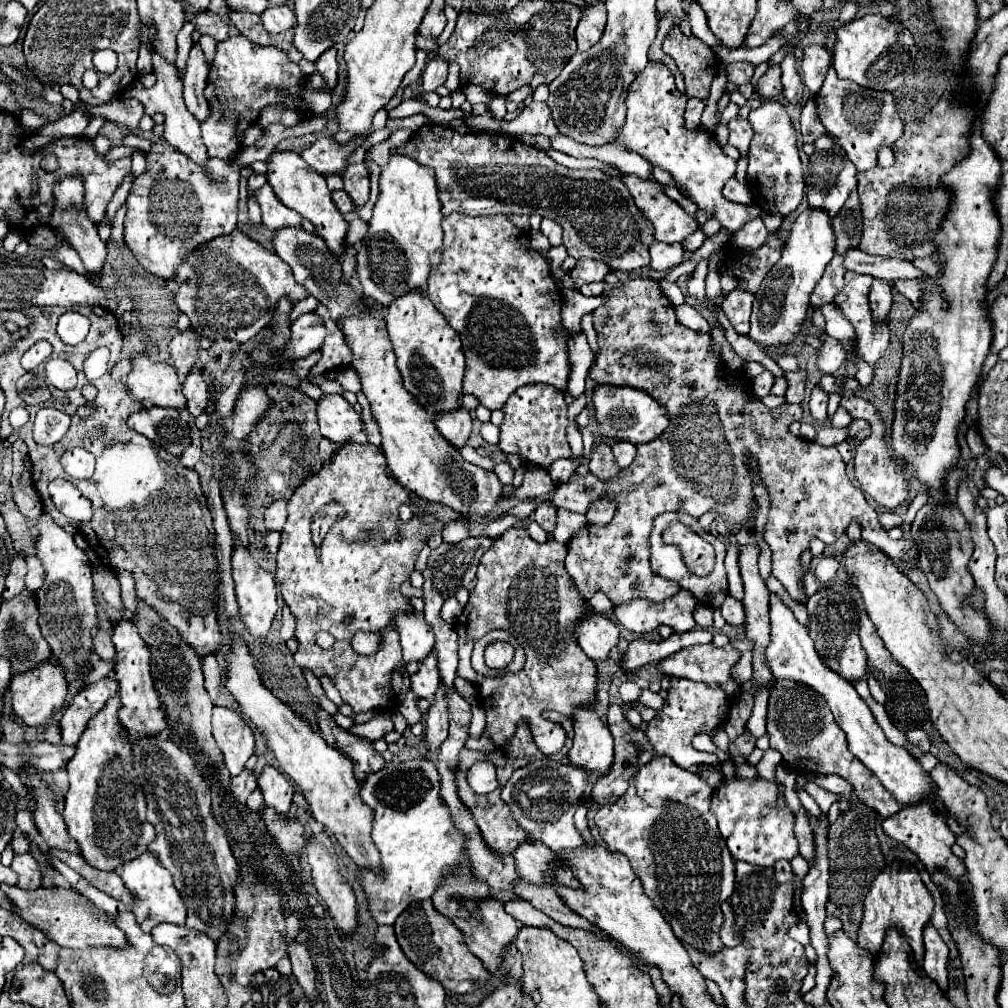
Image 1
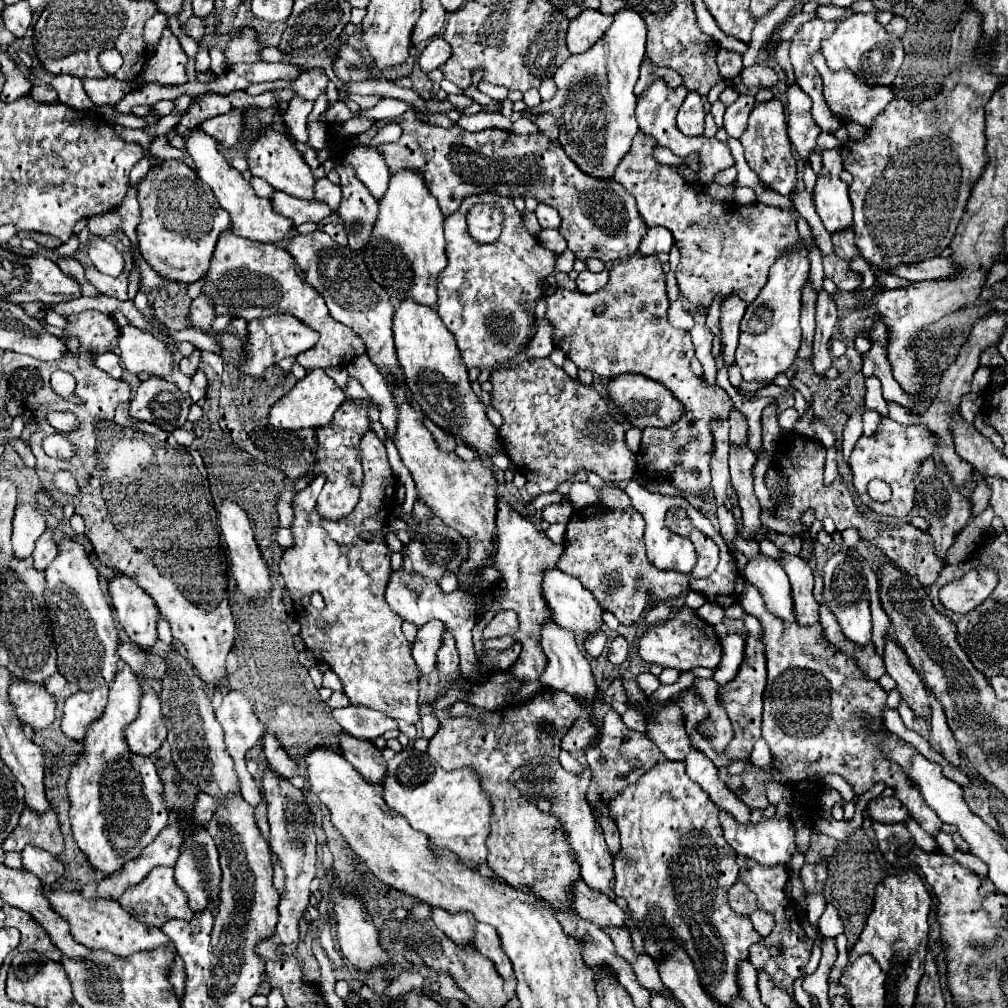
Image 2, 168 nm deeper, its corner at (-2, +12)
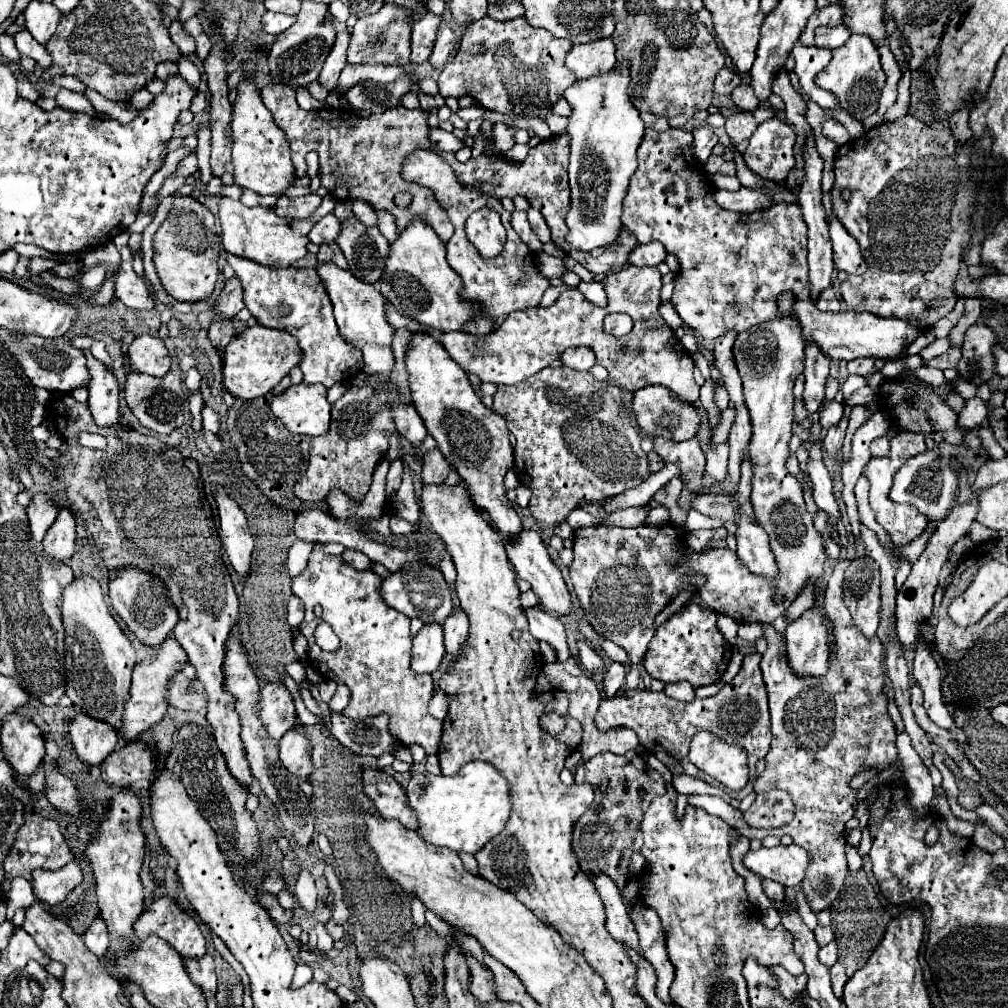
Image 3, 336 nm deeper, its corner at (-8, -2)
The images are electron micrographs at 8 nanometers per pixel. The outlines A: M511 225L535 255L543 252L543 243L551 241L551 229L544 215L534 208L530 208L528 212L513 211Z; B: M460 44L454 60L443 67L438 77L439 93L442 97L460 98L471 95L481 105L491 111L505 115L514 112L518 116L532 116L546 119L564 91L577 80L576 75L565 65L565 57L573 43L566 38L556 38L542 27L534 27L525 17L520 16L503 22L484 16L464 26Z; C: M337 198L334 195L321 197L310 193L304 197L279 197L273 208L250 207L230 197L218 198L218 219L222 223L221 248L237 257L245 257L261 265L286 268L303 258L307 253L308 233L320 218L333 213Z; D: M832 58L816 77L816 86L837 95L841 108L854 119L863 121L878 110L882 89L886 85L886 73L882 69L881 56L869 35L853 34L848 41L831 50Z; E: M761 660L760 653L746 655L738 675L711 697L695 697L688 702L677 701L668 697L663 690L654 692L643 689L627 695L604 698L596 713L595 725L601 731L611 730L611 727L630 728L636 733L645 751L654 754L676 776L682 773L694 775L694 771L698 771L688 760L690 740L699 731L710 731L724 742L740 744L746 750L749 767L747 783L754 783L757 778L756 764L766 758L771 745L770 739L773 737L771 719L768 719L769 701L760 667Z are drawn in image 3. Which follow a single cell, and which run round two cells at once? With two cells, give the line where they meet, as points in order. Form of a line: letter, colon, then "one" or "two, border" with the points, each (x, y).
A: two, border (527, 212), (527, 221), (542, 243)
B: one
C: two, border (323, 198), (314, 212), (307, 218), (286, 218), (280, 216), (273, 207)
D: one
E: one

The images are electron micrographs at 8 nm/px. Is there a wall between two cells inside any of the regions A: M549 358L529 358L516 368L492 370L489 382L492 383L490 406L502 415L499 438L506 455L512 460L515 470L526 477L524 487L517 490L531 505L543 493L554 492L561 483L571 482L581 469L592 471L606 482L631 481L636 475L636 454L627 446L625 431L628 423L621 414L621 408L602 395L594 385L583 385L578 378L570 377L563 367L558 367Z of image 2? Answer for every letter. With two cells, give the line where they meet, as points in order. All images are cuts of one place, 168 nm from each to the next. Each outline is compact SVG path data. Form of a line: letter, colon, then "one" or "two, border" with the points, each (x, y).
A: one

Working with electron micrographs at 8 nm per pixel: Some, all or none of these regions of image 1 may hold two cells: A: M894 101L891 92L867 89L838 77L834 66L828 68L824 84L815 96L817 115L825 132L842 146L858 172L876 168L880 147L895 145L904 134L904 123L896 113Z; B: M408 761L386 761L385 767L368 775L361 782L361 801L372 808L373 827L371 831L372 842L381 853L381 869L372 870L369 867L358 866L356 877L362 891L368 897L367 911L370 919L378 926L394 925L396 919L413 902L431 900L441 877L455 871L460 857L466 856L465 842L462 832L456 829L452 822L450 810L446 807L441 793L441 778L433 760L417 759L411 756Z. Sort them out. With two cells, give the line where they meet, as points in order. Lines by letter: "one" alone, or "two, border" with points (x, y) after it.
A: one
B: one

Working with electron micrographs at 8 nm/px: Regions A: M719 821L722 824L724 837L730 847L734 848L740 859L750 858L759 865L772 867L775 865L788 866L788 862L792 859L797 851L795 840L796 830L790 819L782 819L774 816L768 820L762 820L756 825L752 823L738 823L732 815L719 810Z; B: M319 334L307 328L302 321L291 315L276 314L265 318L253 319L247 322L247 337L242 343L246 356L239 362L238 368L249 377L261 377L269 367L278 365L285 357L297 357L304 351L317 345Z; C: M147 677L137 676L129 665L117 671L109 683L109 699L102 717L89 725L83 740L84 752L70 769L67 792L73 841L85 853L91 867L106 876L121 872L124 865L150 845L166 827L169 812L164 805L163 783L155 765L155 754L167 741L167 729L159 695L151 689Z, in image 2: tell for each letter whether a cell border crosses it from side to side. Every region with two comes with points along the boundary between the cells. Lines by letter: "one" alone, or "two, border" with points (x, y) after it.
A: one
B: one
C: two, border (137, 676), (142, 696), (137, 716), (123, 730), (123, 738), (132, 752), (153, 757)

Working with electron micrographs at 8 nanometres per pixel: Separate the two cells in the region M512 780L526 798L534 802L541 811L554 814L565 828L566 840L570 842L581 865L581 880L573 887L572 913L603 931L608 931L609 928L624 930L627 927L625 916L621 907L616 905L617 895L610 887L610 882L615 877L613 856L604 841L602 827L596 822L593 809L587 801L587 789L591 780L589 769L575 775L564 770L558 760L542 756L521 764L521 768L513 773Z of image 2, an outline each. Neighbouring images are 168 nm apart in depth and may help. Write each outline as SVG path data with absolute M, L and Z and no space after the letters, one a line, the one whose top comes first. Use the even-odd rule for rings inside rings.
M542 756L539 759L529 760L521 764L512 778L531 802L548 814L554 814L565 828L566 840L570 842L572 850L581 865L581 880L594 892L600 892L609 900L615 901L616 894L610 887L615 877L613 856L608 851L602 827L596 822L593 809L587 801L587 789L591 780L591 772L585 769L579 775L564 770L558 760Z
M579 880L573 887L572 913L603 931L609 928L621 931L627 927L621 907L602 893L594 892L584 880Z

